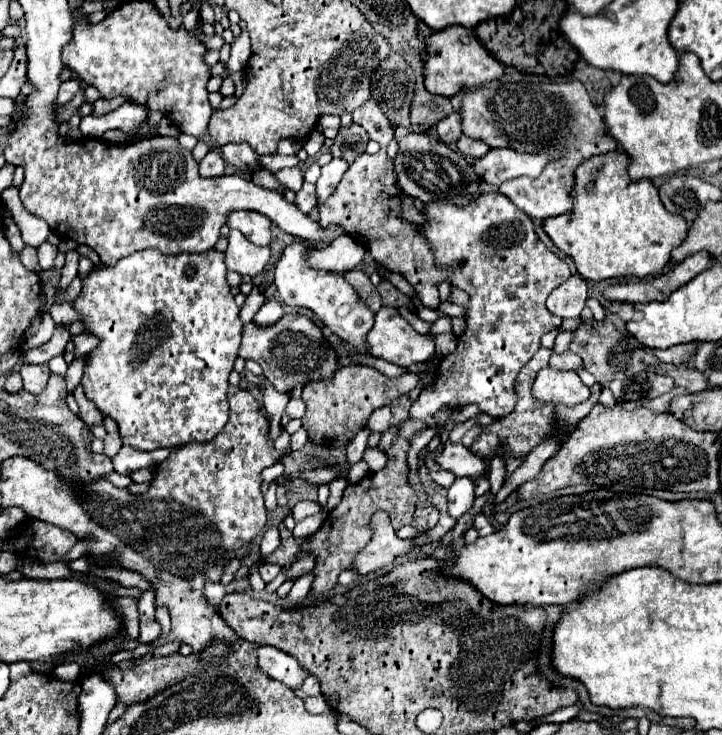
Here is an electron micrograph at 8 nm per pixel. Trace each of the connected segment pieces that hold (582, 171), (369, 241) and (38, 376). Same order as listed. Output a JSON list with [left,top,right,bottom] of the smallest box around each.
[[545,150,687,282],[319,98,453,309],[19,364,51,394]]

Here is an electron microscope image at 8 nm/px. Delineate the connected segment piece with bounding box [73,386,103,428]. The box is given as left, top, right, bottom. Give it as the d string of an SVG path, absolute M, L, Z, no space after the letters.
M81 386L75 388L73 396L75 396L77 404L79 404L79 414L77 414L77 416L79 416L79 420L83 420L83 424L87 424L89 428L95 428L95 426L103 424L103 414L95 408L93 402L89 402L89 400L85 398Z

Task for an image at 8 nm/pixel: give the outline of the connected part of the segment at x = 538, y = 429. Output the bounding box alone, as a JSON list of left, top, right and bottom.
[471,348,553,476]

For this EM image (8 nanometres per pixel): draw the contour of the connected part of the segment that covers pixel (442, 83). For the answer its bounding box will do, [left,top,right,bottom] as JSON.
[425,26,503,96]

